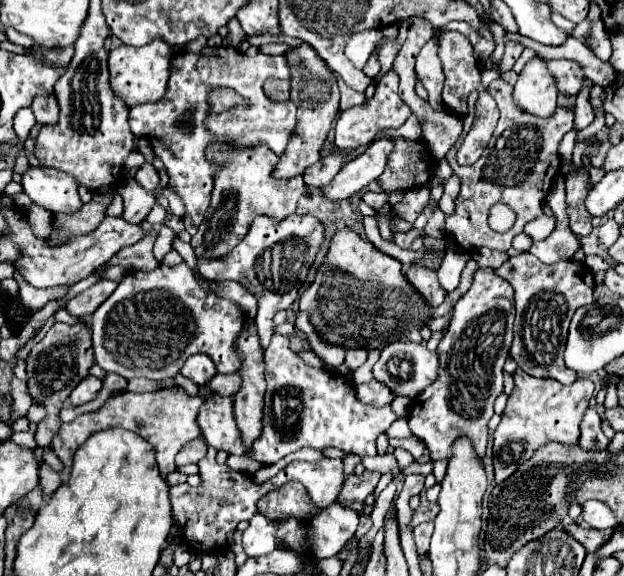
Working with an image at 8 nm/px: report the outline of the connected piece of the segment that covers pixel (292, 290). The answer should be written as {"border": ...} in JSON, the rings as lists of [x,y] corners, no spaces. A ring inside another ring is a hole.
{"border":[[[293,213],[285,217],[281,223],[261,221],[253,225],[243,243],[239,243],[229,255],[221,259],[197,257],[197,271],[205,279],[237,281],[257,297],[255,323],[261,347],[265,351],[275,333],[273,315],[281,309],[291,307],[291,303],[297,299],[299,285],[307,279],[309,267],[313,265],[321,243],[323,243],[323,225],[317,223],[315,217],[301,217]]]}

